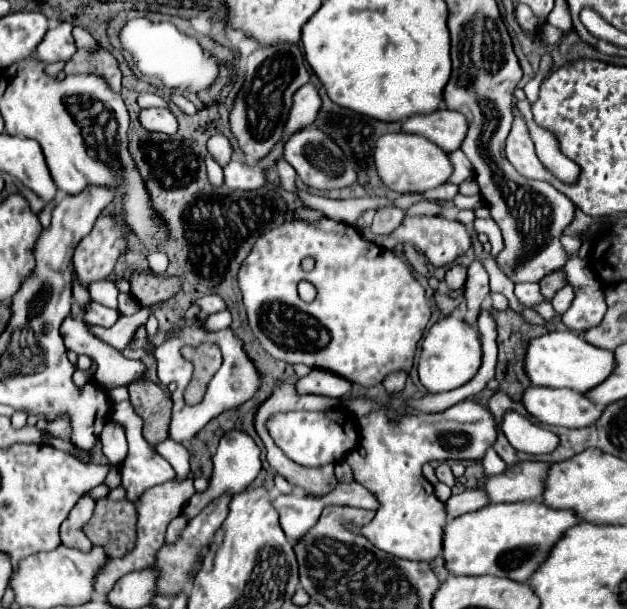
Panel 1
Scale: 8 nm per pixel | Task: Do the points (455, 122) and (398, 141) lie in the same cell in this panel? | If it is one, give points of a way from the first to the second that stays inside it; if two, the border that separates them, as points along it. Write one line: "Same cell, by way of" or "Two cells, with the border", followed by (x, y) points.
Two cells, with the border (401, 131), (409, 134), (418, 134), (419, 136), (424, 136), (427, 140), (434, 142), (439, 148), (441, 148), (443, 152), (446, 152), (448, 155)

